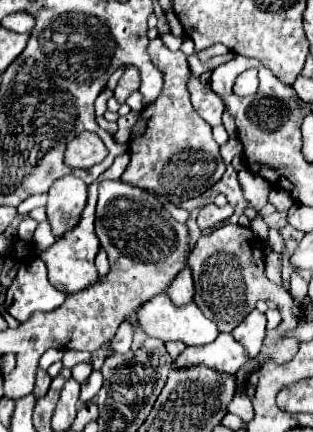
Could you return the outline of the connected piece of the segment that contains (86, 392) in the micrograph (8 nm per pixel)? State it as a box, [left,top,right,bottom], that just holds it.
[80,369,102,405]

